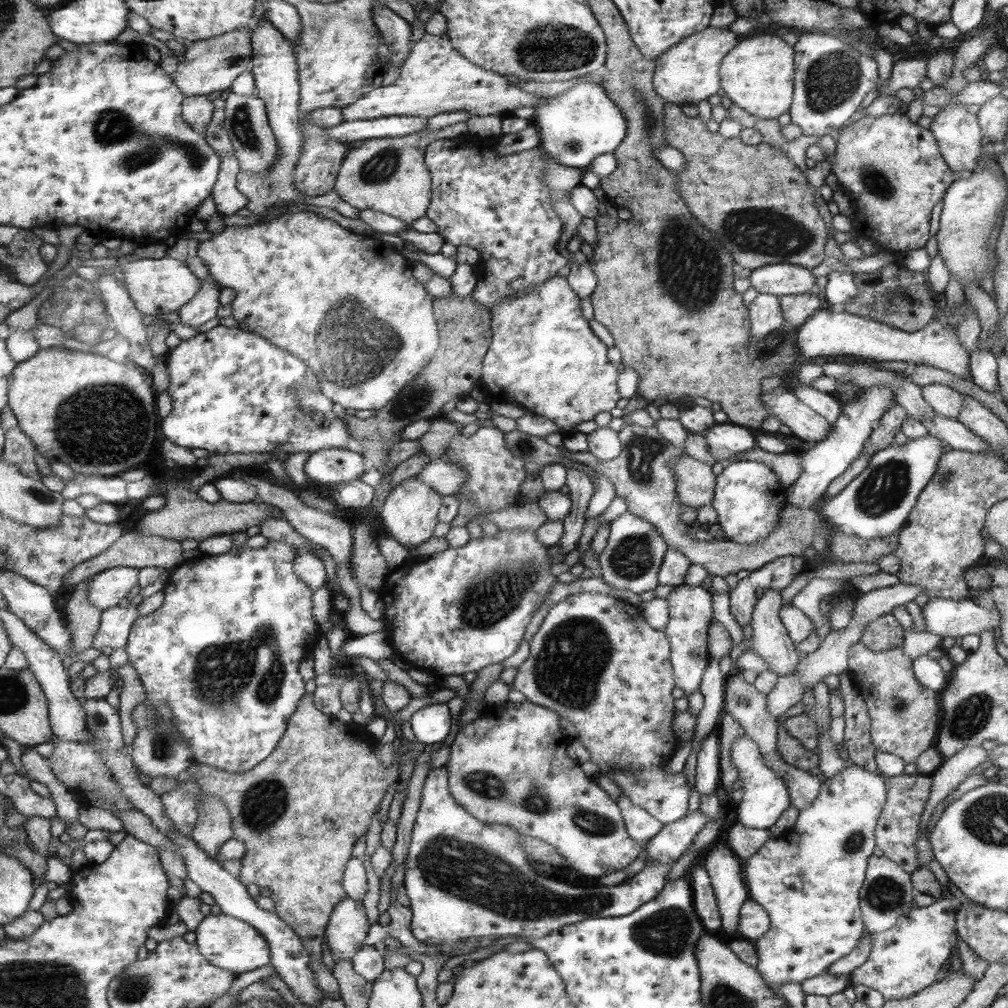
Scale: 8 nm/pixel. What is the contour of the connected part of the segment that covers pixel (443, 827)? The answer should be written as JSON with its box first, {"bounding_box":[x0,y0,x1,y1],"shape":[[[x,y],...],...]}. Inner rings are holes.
{"bounding_box":[402,765,672,947],"shape":[[[443,765],[428,771],[421,794],[421,805],[416,814],[404,862],[402,885],[412,912],[410,929],[416,940],[427,947],[455,946],[465,938],[479,939],[483,936],[517,936],[521,940],[541,938],[555,929],[581,922],[586,918],[625,916],[633,913],[644,902],[658,896],[672,865],[645,863],[631,879],[613,886],[593,882],[589,886],[573,886],[571,882],[541,878],[535,876],[535,872],[529,866],[528,856],[522,847],[525,836],[507,825],[482,823],[464,807],[459,806],[450,793],[447,771]]]}

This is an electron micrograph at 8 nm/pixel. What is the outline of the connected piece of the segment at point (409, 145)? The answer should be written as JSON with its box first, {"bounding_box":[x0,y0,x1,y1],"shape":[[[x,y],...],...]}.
{"bounding_box":[332,122,467,227],"shape":[[[457,122],[435,132],[425,131],[425,134],[421,134],[419,131],[403,137],[364,141],[346,154],[332,191],[357,210],[375,210],[398,218],[410,227],[430,207],[430,172],[425,166],[427,146],[434,141],[452,139],[467,132],[466,126],[464,122]]]}

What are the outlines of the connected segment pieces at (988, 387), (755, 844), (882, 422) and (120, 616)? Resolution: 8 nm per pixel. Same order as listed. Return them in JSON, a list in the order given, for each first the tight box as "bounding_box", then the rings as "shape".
[{"bounding_box":[968,349,997,394],"shape":[[[973,349],[968,356],[968,370],[970,380],[979,388],[996,394],[997,388],[997,361],[996,356],[983,349]]]},{"bounding_box":[725,824,770,860],"shape":[[[730,824],[725,828],[726,843],[740,860],[745,860],[748,856],[753,856],[763,843],[770,838],[766,829],[750,829],[739,824]]]},{"bounding_box":[861,404,907,455],"shape":[[[894,404],[887,406],[887,412],[875,422],[873,432],[869,434],[869,440],[865,442],[861,455],[871,455],[878,450],[893,444],[893,436],[900,431],[900,426],[907,418],[905,410]]]},{"bounding_box":[93,605,137,650],"shape":[[[137,605],[111,608],[102,615],[101,629],[93,646],[97,650],[107,646],[112,650],[125,648],[131,624],[137,619]]]}]

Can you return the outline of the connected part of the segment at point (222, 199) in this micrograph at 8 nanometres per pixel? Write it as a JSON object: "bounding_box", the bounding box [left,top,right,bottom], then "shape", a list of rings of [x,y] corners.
{"bounding_box":[213,153,248,216],"shape":[[[219,153],[220,165],[218,180],[214,182],[213,202],[215,202],[215,215],[229,216],[243,212],[248,202],[236,190],[236,175],[239,173],[238,161],[234,154]]]}

